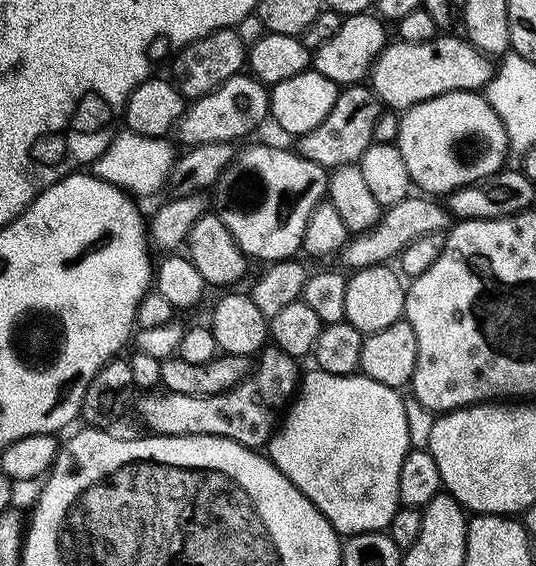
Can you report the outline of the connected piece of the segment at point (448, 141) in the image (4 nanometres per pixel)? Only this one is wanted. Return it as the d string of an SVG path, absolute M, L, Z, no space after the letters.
M480 91L448 92L430 100L414 104L404 109L401 125L397 135L397 149L403 154L403 162L407 162L407 174L414 185L417 184L422 193L448 194L456 188L468 184L478 184L488 176L502 171L506 167L505 159L511 156L507 130L499 114L490 106Z

